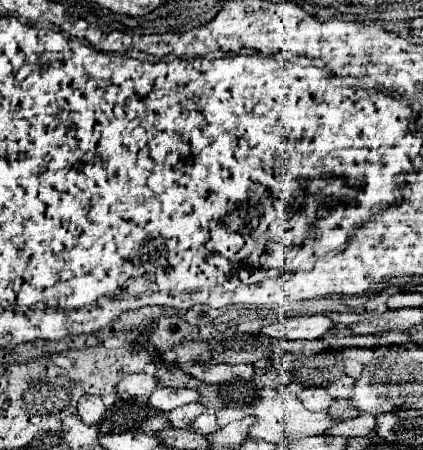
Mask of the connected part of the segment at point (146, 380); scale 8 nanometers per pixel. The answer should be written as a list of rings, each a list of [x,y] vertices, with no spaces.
[[[140,373],[140,375],[128,375],[128,377],[124,377],[116,385],[116,393],[120,397],[134,397],[134,399],[142,397],[142,399],[146,399],[148,393],[152,393],[152,389],[156,389],[156,387],[158,387],[156,385],[156,377]]]

